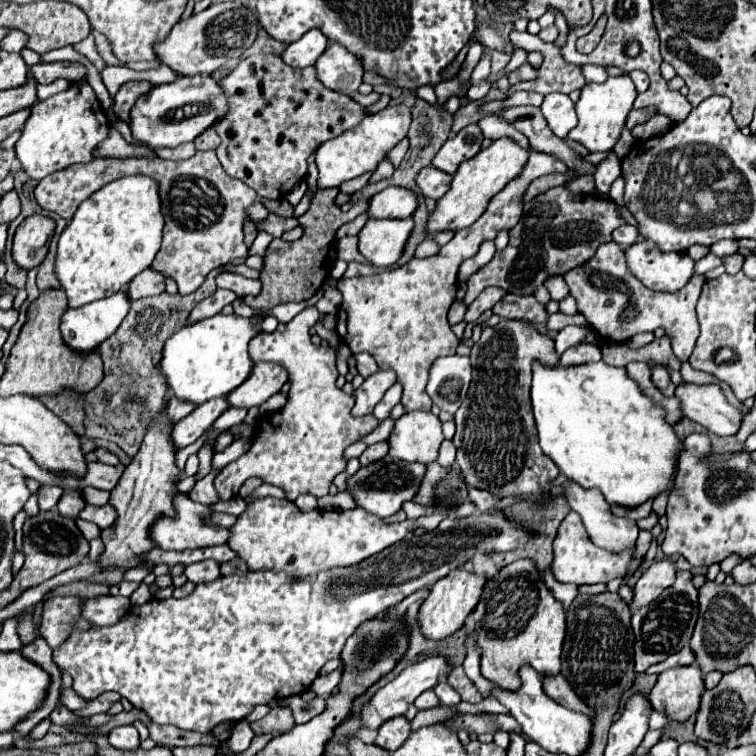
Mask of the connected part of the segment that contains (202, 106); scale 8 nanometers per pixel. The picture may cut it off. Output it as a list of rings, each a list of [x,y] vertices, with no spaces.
[[[196,74],[176,78],[170,84],[154,86],[150,94],[142,96],[130,112],[130,130],[132,136],[148,148],[174,148],[184,142],[192,142],[196,136],[200,136],[200,132],[214,126],[216,120],[222,120],[224,112],[228,112],[228,102],[220,84],[212,76]]]

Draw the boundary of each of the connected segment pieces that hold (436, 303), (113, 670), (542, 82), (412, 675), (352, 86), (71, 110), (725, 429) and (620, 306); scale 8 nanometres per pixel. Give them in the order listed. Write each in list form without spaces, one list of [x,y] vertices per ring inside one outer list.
[[[532,152],[524,172],[512,180],[502,192],[498,192],[486,212],[468,228],[458,230],[454,238],[442,246],[440,254],[430,258],[412,258],[410,262],[384,270],[374,276],[340,278],[338,290],[342,294],[342,304],[336,316],[336,332],[340,340],[354,352],[370,352],[380,368],[392,368],[402,384],[402,404],[406,410],[430,410],[432,400],[426,394],[428,372],[436,358],[456,354],[456,334],[448,324],[448,308],[456,294],[458,268],[466,258],[472,258],[484,240],[494,240],[500,230],[510,230],[522,216],[522,194],[528,184],[544,174],[560,172],[566,174],[564,162]]]
[[[482,512],[462,520],[446,518],[436,530],[414,536],[412,540],[400,540],[400,544],[348,568],[332,568],[316,576],[306,576],[304,580],[292,580],[286,572],[276,570],[248,570],[242,576],[220,576],[214,582],[198,584],[192,594],[180,600],[150,600],[142,606],[130,606],[122,620],[112,626],[92,626],[90,630],[72,632],[60,648],[52,650],[52,660],[74,678],[74,692],[88,702],[102,692],[114,690],[130,700],[132,706],[146,712],[156,724],[210,732],[220,722],[244,720],[258,704],[306,692],[320,668],[340,656],[346,638],[364,620],[380,616],[412,592],[438,582],[476,552],[508,552],[530,538],[530,532],[514,526],[502,512]]]
[[[516,28],[510,32],[512,42],[522,42],[522,48],[532,52],[538,50],[544,54],[544,64],[538,70],[538,78],[532,82],[522,82],[512,86],[510,90],[530,90],[530,92],[540,92],[540,94],[552,94],[552,92],[562,92],[570,94],[572,90],[582,90],[588,82],[582,76],[580,66],[568,64],[560,56],[560,48],[556,44],[542,42],[538,36],[532,36],[528,32],[518,32]]]
[[[430,656],[422,662],[416,662],[412,666],[408,666],[402,674],[398,674],[398,678],[394,678],[390,684],[386,684],[384,688],[380,688],[376,692],[376,696],[370,700],[370,704],[362,710],[362,722],[368,730],[378,730],[386,720],[392,720],[396,716],[404,716],[408,706],[424,692],[430,690],[438,684],[440,680],[440,672],[442,674],[450,674],[452,672],[452,662],[446,660],[444,656]]]
[[[332,44],[316,60],[316,78],[330,90],[340,94],[354,94],[362,84],[362,66],[360,60],[350,54],[344,46]]]
[[[74,82],[68,90],[44,100],[36,102],[30,108],[30,118],[24,124],[22,136],[16,142],[16,156],[24,168],[24,172],[42,180],[44,176],[64,170],[76,162],[90,162],[92,150],[108,136],[108,118],[100,118],[100,102],[86,82]]]
[[[682,384],[676,388],[676,396],[682,402],[686,418],[702,424],[708,432],[718,436],[734,436],[740,430],[744,412],[726,400],[720,386]]]
[[[606,242],[598,248],[596,256],[588,260],[588,264],[574,268],[564,274],[564,280],[570,288],[572,298],[578,304],[578,312],[584,314],[588,324],[608,342],[626,342],[640,332],[654,332],[664,328],[672,342],[672,350],[678,360],[686,362],[694,350],[698,338],[698,320],[696,320],[696,302],[706,282],[704,276],[692,276],[692,280],[674,294],[654,292],[644,288],[640,280],[628,272],[628,264],[624,260],[624,252],[616,242]]]

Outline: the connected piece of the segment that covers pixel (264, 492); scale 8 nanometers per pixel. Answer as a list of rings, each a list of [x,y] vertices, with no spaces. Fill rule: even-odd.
[[[262,484],[262,486],[258,486],[248,498],[246,498],[246,502],[250,504],[254,498],[258,500],[258,498],[268,498],[268,496],[274,496],[274,498],[284,498],[284,492],[280,490],[280,488],[276,488],[276,486],[270,486],[270,484]]]

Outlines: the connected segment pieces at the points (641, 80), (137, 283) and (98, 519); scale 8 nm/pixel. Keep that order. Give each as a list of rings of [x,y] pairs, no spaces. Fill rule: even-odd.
[[[632,70],[628,76],[630,76],[632,82],[636,84],[636,90],[638,90],[638,92],[646,92],[646,90],[648,90],[648,84],[650,84],[650,82],[648,82],[648,76],[646,76],[642,70]]]
[[[150,268],[140,272],[128,284],[128,290],[126,290],[130,300],[138,300],[138,298],[146,298],[146,296],[156,296],[156,294],[162,294],[162,292],[164,292],[164,276],[160,276],[158,272],[152,272]]]
[[[106,504],[106,506],[86,506],[82,512],[80,512],[80,518],[82,520],[90,520],[90,522],[94,522],[96,526],[100,526],[100,528],[108,528],[108,526],[112,526],[114,524],[114,520],[116,520],[116,510],[110,506],[110,504]]]

